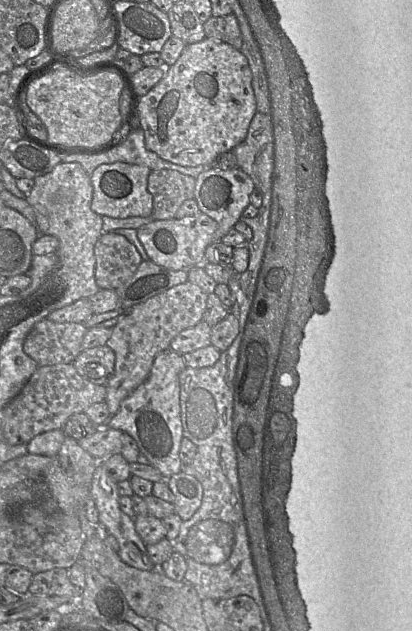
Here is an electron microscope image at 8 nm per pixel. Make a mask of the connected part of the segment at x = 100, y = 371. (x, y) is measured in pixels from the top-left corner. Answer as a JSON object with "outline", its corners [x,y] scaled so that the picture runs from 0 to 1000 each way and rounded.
{"outline":[[[262,547],[206,553],[177,577],[201,599],[228,609],[257,610],[277,591],[279,558]]]}

